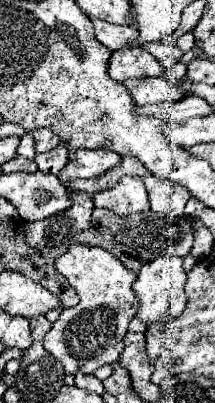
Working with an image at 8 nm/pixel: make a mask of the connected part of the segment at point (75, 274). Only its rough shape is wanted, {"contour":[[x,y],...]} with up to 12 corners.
{"contour":[[70,245],[56,271],[80,303],[44,349],[74,375],[116,363],[136,315],[136,273]]}

